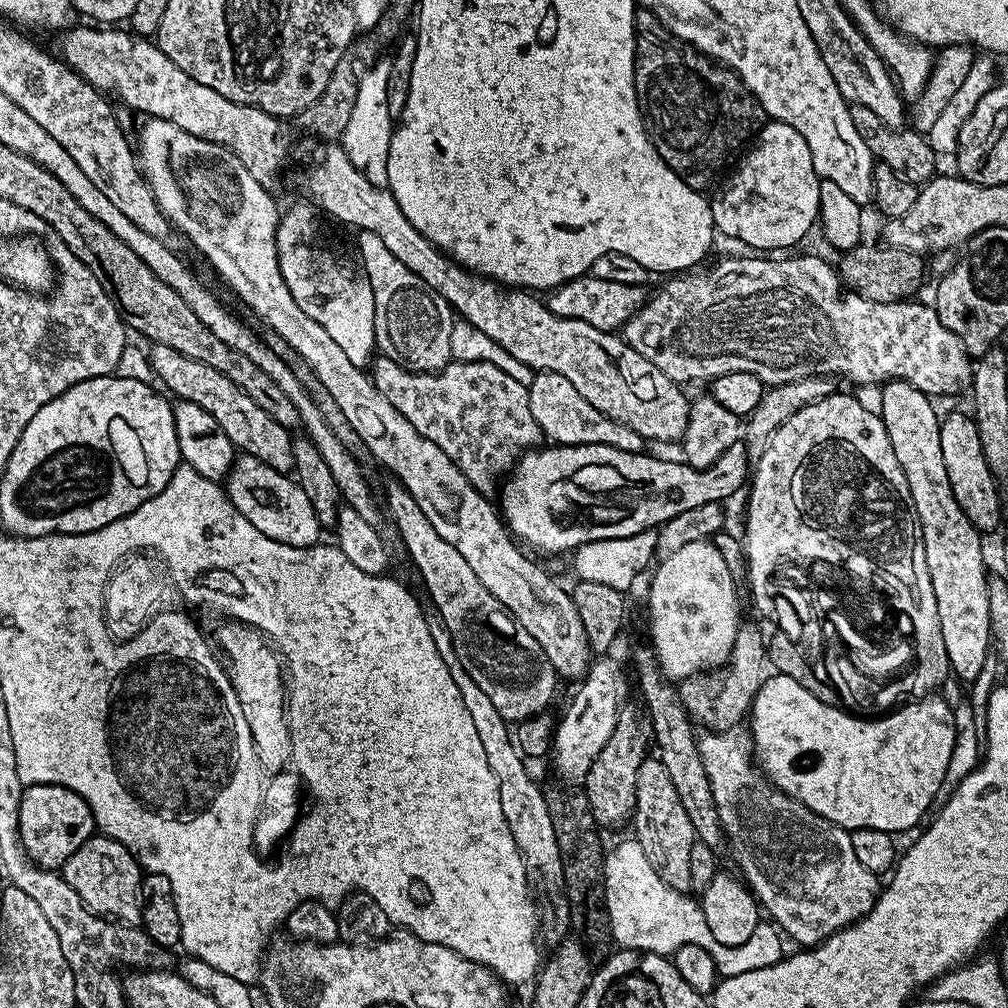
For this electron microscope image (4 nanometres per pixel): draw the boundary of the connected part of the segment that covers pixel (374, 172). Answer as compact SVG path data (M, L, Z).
M377 62L361 78L354 110L351 111L350 122L342 137L342 147L350 162L354 162L356 169L366 174L366 179L379 188L388 187L386 162L390 158L394 117L386 106L386 78L390 78L391 69L391 63Z

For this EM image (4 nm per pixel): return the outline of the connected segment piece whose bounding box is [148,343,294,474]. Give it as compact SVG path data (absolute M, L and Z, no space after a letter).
M157 343L151 345L148 361L152 364L155 379L161 380L173 397L180 396L176 398L202 406L206 414L210 414L218 421L218 426L226 430L226 438L230 438L233 448L245 456L253 456L261 464L279 472L288 474L293 471L293 433L278 422L274 422L274 418L270 418L270 414L266 414L266 410L262 410L262 406L254 402L254 398L250 398L238 386L234 386L234 382L230 382L226 374L214 370L214 366L206 366L206 362L194 362L194 358L178 354L178 350L170 350L170 346Z

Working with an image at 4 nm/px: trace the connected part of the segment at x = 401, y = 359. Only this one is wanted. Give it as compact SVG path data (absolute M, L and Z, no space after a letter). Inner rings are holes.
M360 232L360 260L362 271L374 290L374 334L376 348L389 356L398 366L412 372L440 372L453 363L451 330L454 310L414 270L406 270L378 234Z

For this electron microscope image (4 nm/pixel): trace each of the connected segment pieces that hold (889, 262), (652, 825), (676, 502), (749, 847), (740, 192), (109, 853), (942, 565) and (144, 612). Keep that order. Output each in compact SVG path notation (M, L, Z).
M861 242L845 251L839 258L841 258L840 264L838 263L841 285L862 298L870 298L870 302L894 304L915 297L912 295L919 290L920 283L924 280L924 268L926 272L926 260L921 253L890 248L880 242L877 244Z
M658 758L644 760L638 770L635 824L634 839L640 843L642 850L646 850L650 866L654 866L660 877L674 886L674 890L691 893L690 848L697 841L696 831L690 822L690 814L686 814L686 806L682 806L682 798L678 798L678 790L674 790L674 782L666 766Z
M740 442L723 451L722 456L706 469L695 469L679 459L663 460L660 456L627 452L601 444L544 447L525 451L521 455L510 475L503 481L500 500L498 499L508 531L521 545L529 544L533 553L571 553L586 542L602 542L606 538L630 538L630 534L642 534L642 530L658 529L661 524L686 510L697 509L706 503L723 502L730 494L743 489L750 478L747 471L744 473L746 449Z
M737 726L735 728L727 728L724 732L705 731L698 740L700 748L700 757L702 758L702 766L706 768L706 774L710 780L710 790L714 794L714 806L718 810L718 818L720 824L724 827L727 847L732 847L732 852L736 855L736 864L739 875L743 877L749 888L752 889L757 901L762 905L763 911L768 912L773 921L778 925L781 933L785 937L797 940L800 946L815 946L824 941L827 936L833 936L835 932L841 932L844 928L855 924L857 920L862 919L874 905L876 905L876 897L882 891L881 881L870 870L866 870L866 866L862 866L862 862L858 862L858 857L854 854L854 845L851 844L851 831L846 828L840 828L834 822L830 822L826 818L822 818L818 814L814 814L814 810L810 810L810 806L806 806L802 802L798 802L790 794L786 794L782 790L778 790L768 781L768 777L760 771L755 759L754 749L752 746L752 734L747 727Z
M769 119L747 152L748 157L737 166L724 189L711 197L715 231L749 244L752 250L788 248L798 243L812 224L814 228L820 214L820 177L814 170L814 158L810 158L810 146L794 126Z
M93 834L62 866L62 875L86 908L97 916L111 918L129 926L140 924L140 881L142 869L117 840Z
M901 380L887 381L879 389L880 408L878 415L886 426L890 446L894 446L894 458L906 474L906 486L910 486L910 498L914 498L914 510L922 530L922 542L926 550L926 570L930 574L930 586L934 586L934 602L938 602L938 622L942 622L942 642L946 642L946 658L949 669L960 680L976 680L984 672L984 663L990 656L993 643L990 630L990 594L988 582L990 573L984 565L984 544L982 533L962 514L954 490L950 490L950 477L946 474L946 462L942 462L942 438L940 437L941 417L936 416L933 401L922 390Z
M134 554L125 559L111 574L104 588L104 620L113 639L132 640L163 611L175 604L178 593L167 564L154 554Z

